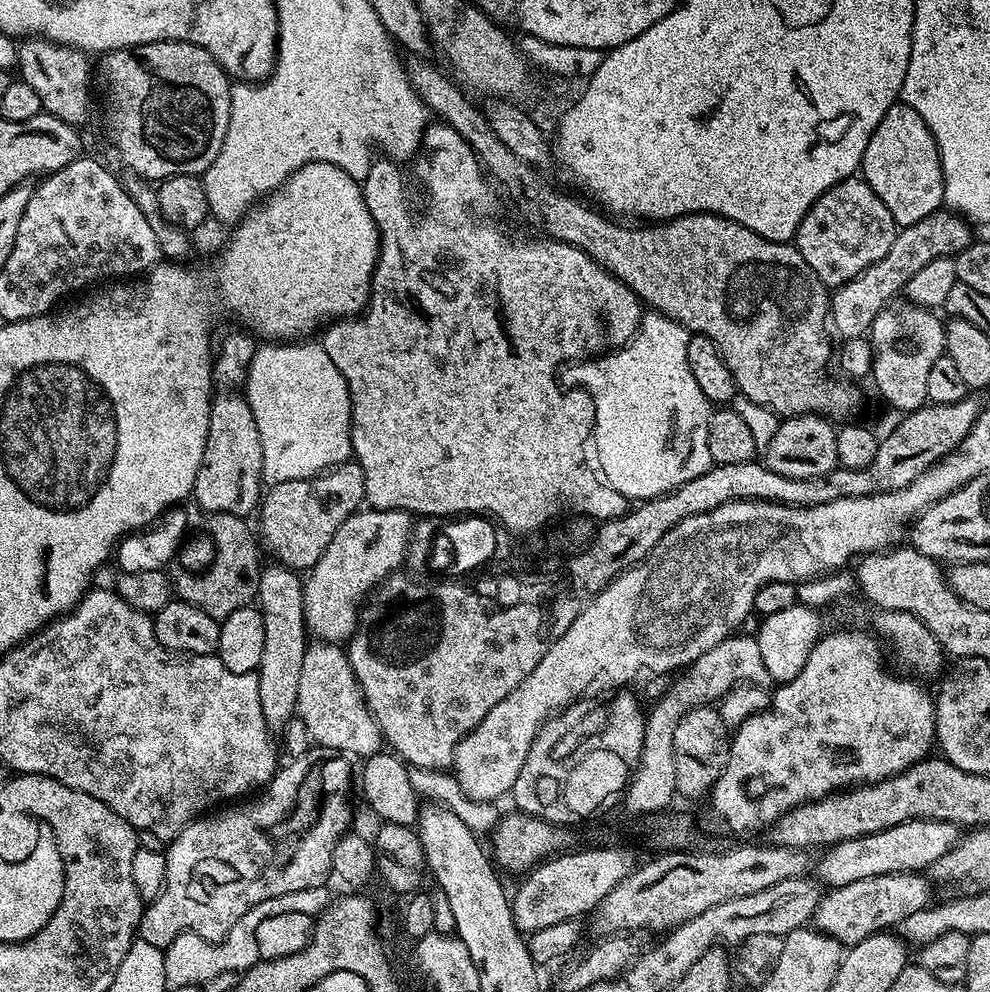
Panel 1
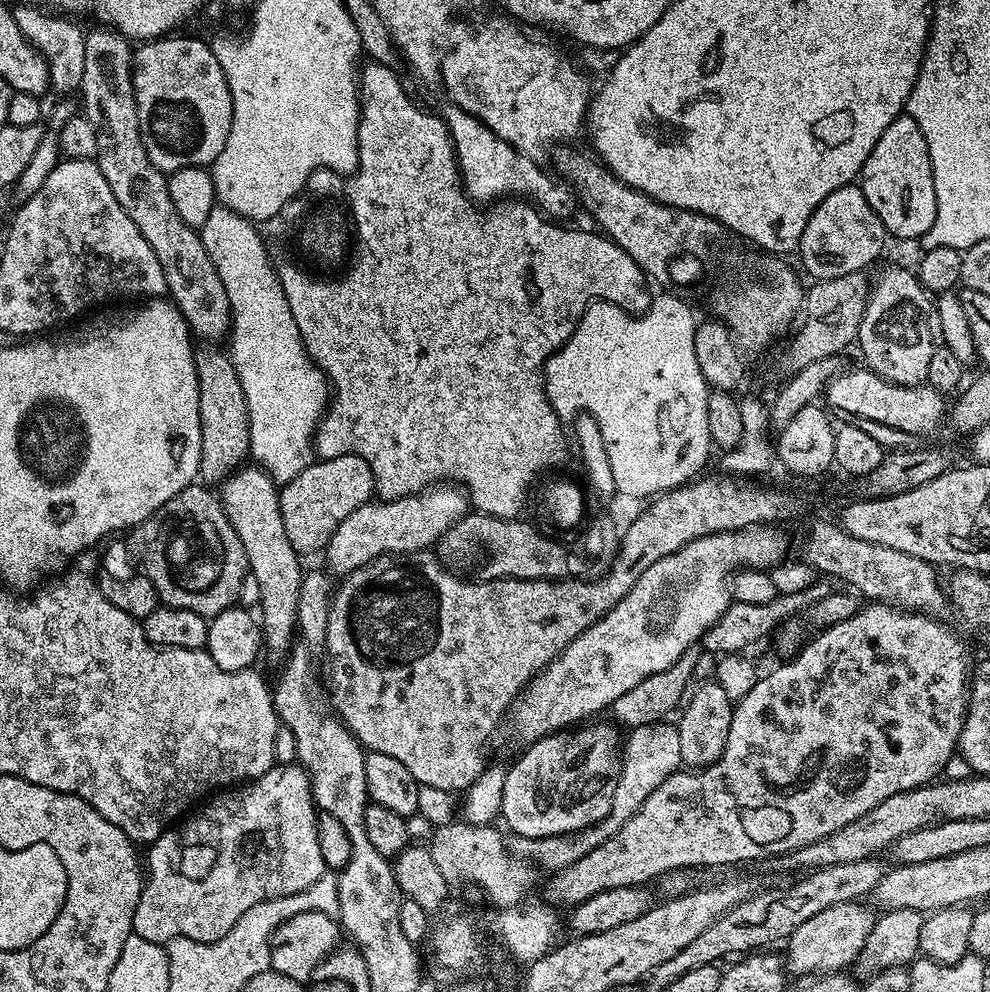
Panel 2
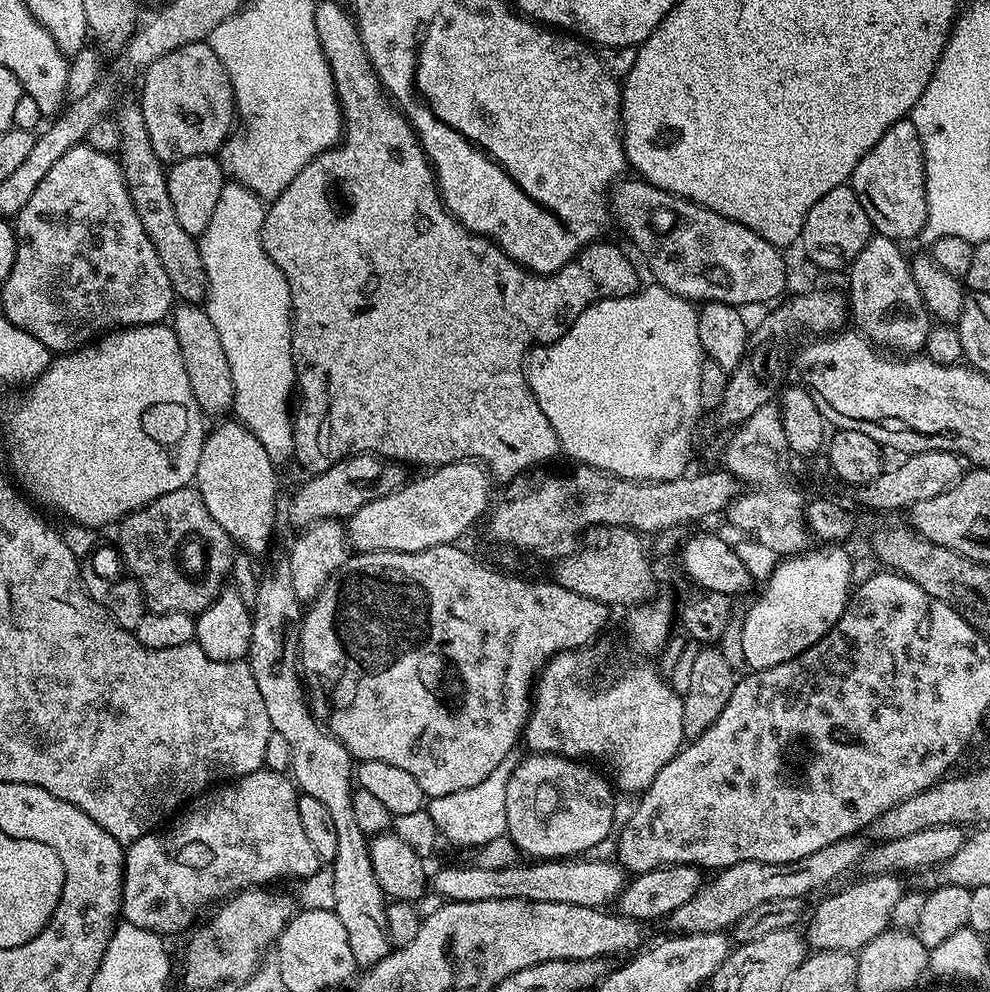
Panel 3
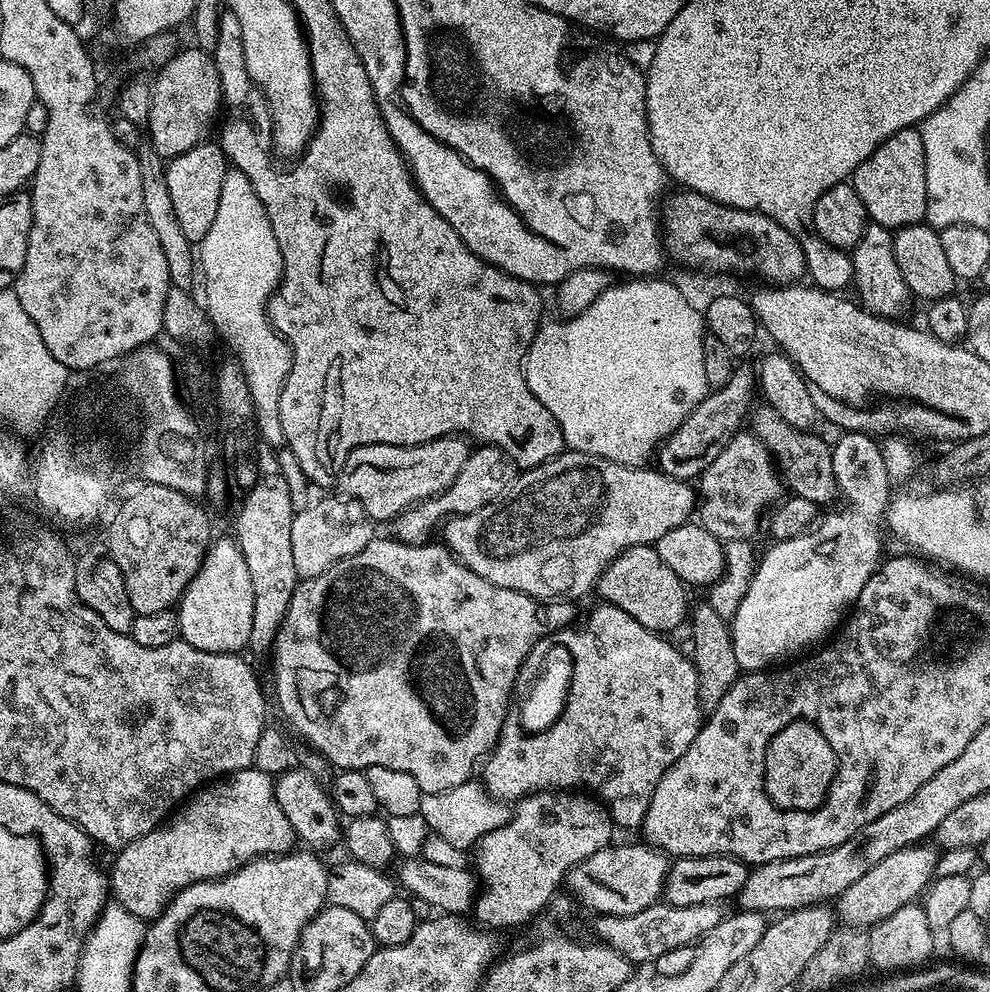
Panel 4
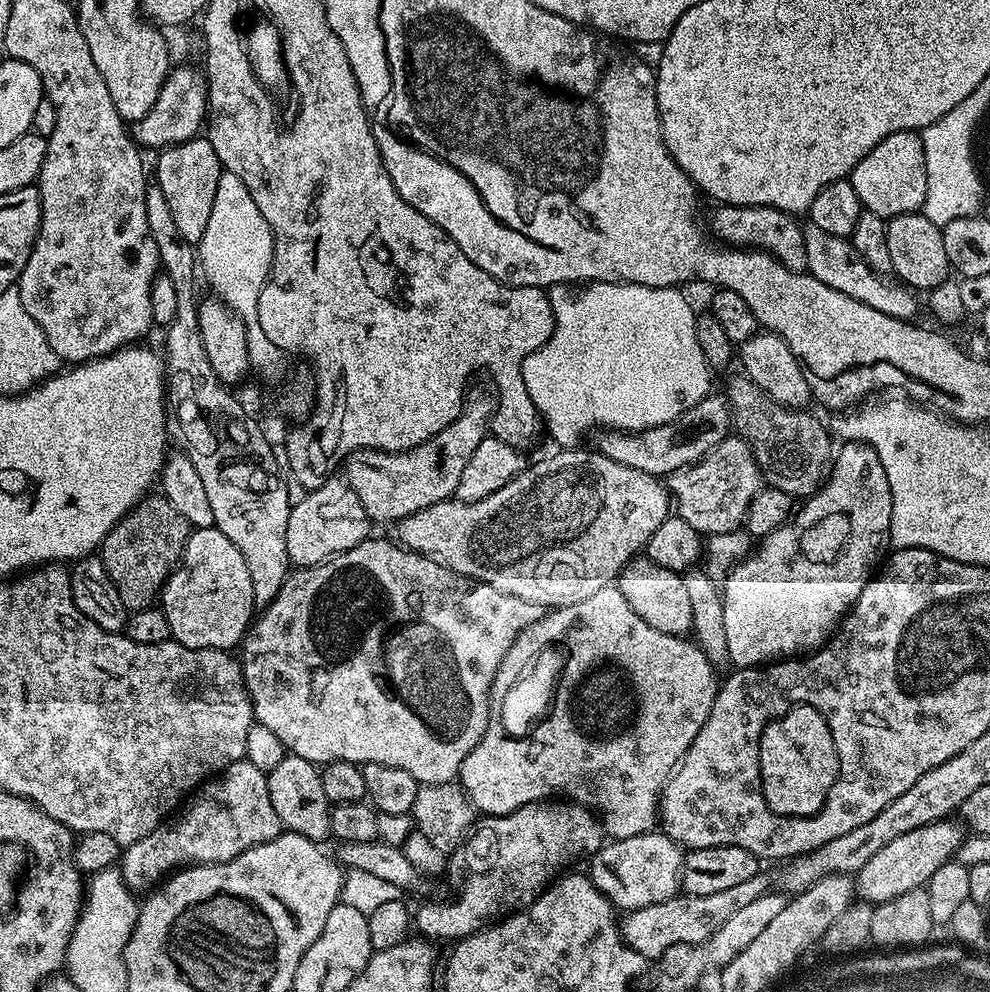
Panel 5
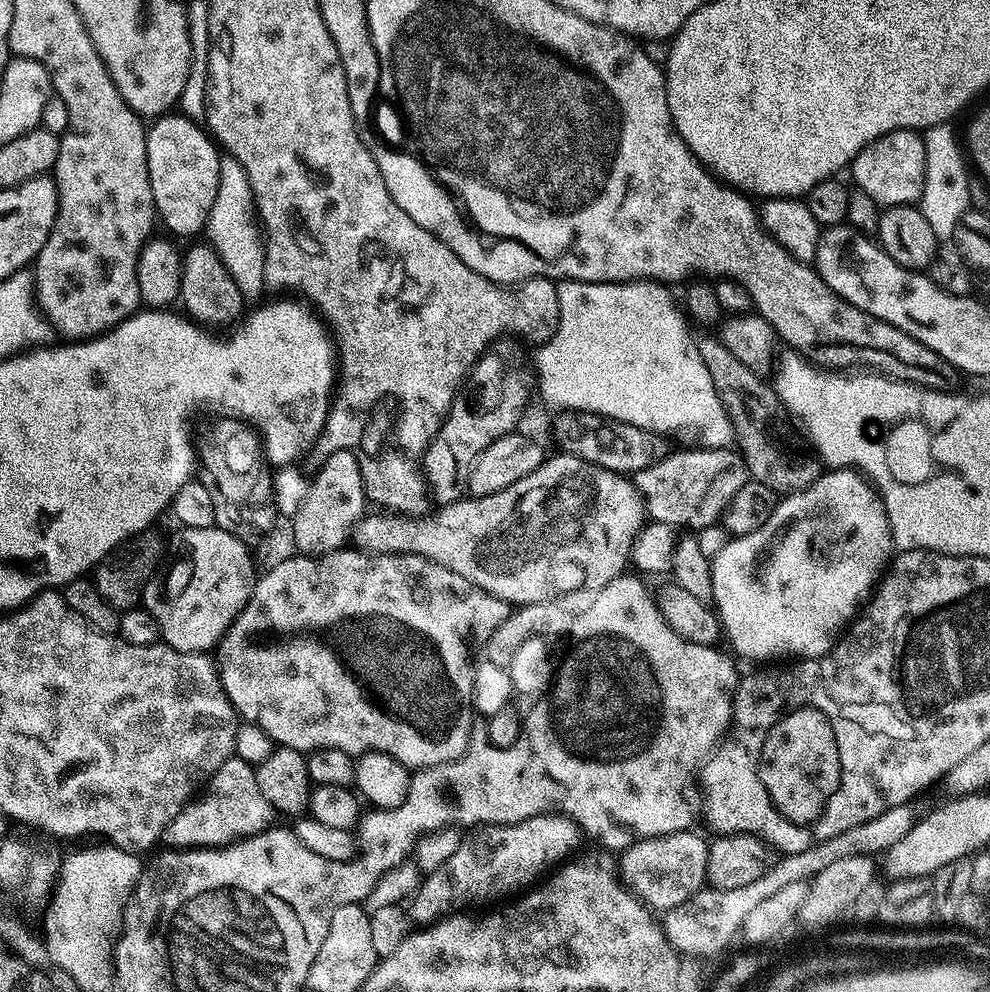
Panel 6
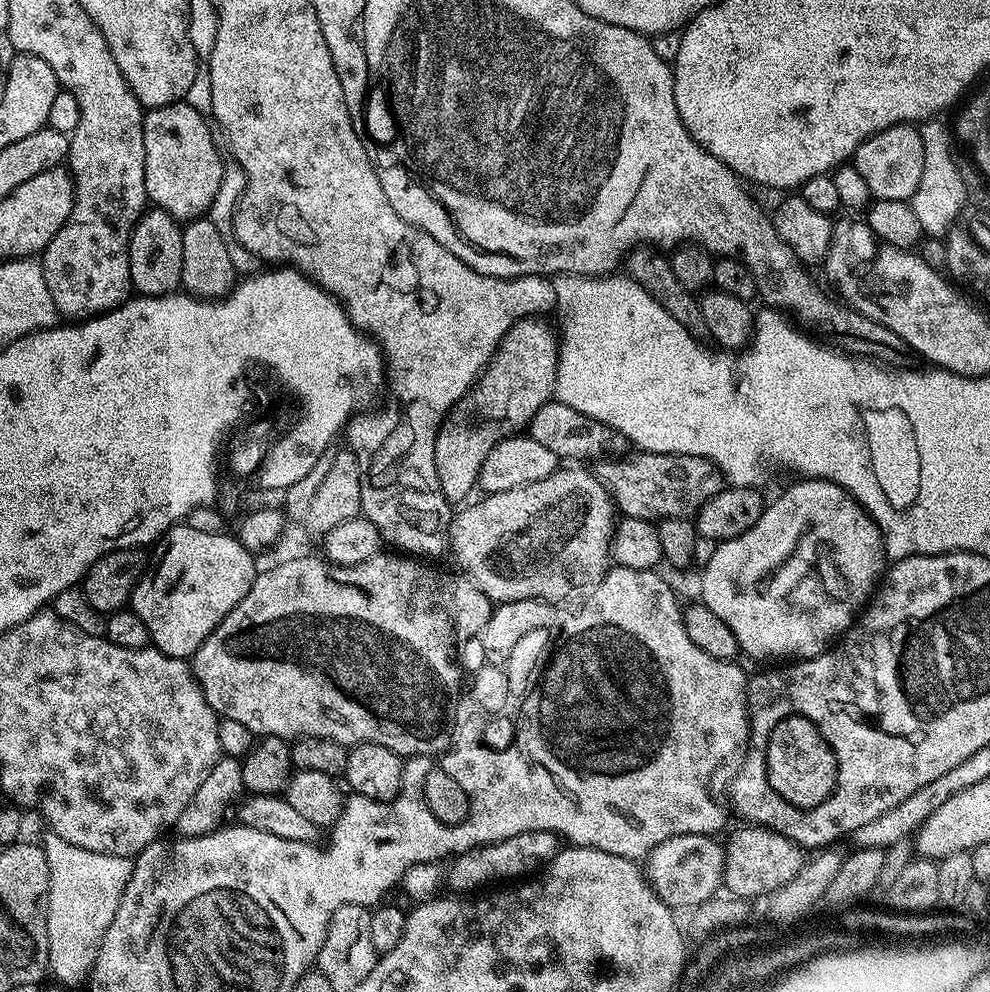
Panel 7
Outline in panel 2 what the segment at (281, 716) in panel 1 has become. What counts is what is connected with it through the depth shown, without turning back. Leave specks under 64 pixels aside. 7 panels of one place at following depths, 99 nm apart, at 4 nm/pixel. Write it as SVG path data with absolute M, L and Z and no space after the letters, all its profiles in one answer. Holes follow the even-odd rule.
M259 466L241 467L223 481L222 503L230 526L242 538L246 550L250 580L256 583L256 596L260 599L258 623L262 629L262 644L272 656L287 657L297 639L296 615L298 614L299 588L305 569L300 569L301 553L290 546L286 538L286 526L282 526L282 510L278 485ZM292 639L294 641L292 641Z

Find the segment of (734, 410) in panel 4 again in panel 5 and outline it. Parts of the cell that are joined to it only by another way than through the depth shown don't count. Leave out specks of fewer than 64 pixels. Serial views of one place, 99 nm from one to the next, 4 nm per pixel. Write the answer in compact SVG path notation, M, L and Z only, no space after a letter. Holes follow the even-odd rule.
M709 394L678 418L653 428L644 428L641 432L597 431L591 437L591 447L614 462L622 462L622 466L630 466L630 470L642 470L642 474L666 478L671 472L691 468L693 464L706 458L706 454L714 450L714 446L718 446L730 435L731 428L732 415L727 399L723 395Z

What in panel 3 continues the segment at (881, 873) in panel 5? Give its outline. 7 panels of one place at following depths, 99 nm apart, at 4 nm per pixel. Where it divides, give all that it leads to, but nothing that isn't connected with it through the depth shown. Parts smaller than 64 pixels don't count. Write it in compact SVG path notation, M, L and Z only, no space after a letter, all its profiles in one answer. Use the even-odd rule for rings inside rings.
M896 874L870 876L860 878L857 884L852 884L841 892L828 894L833 896L825 895L825 900L812 912L812 921L808 924L808 932L806 931L807 943L822 952L838 950L855 953L865 948L873 938L881 936L889 927L895 903L906 891L905 885L900 885L900 880L901 877Z

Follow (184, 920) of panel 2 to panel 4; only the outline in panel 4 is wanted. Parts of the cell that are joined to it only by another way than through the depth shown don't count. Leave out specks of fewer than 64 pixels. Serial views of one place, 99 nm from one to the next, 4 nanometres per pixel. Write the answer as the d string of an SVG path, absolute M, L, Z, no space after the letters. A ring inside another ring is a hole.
M254 767L243 768L223 782L212 782L193 792L187 802L181 803L170 818L165 819L162 827L150 830L150 834L142 834L142 838L119 849L115 853L112 872L110 868L110 892L115 903L121 904L130 914L151 922L159 918L164 907L182 889L199 880L219 880L221 876L229 876L252 860L287 854L293 851L296 843L296 832L278 804L273 777Z

